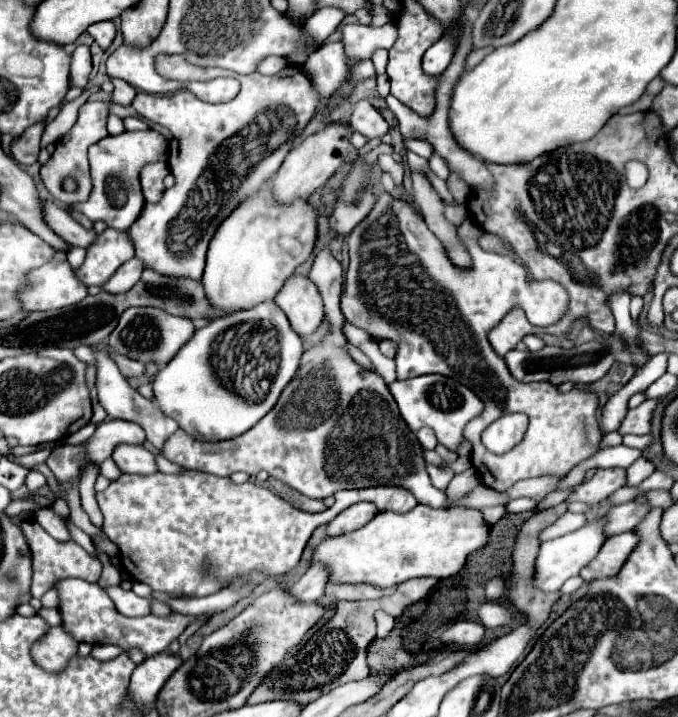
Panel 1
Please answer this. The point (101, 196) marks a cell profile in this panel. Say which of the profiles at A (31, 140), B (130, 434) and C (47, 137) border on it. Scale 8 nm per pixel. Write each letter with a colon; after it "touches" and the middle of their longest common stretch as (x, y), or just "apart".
A: apart
B: apart
C: apart

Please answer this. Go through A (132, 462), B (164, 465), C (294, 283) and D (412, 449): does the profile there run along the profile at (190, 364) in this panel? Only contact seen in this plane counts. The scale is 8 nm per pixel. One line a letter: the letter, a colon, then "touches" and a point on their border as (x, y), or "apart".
A: apart
B: apart
C: touches (288, 320)
D: touches (257, 422)

